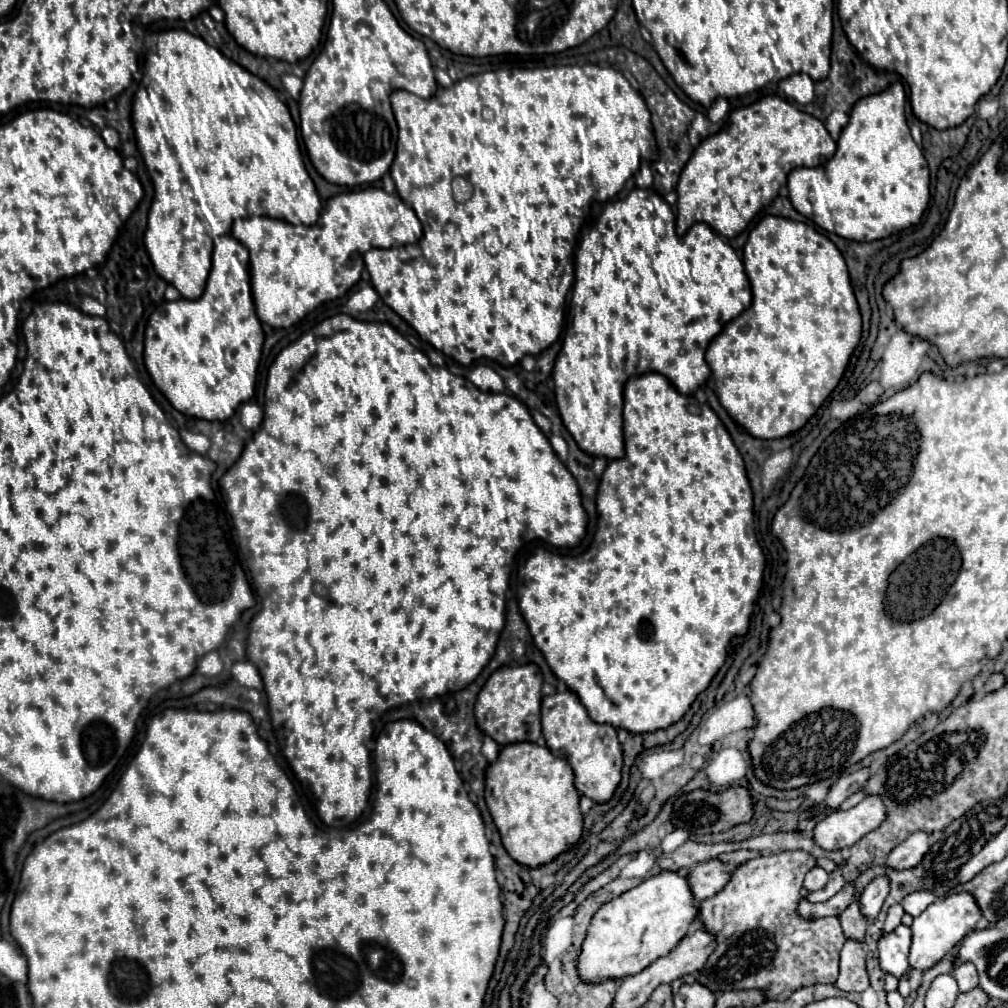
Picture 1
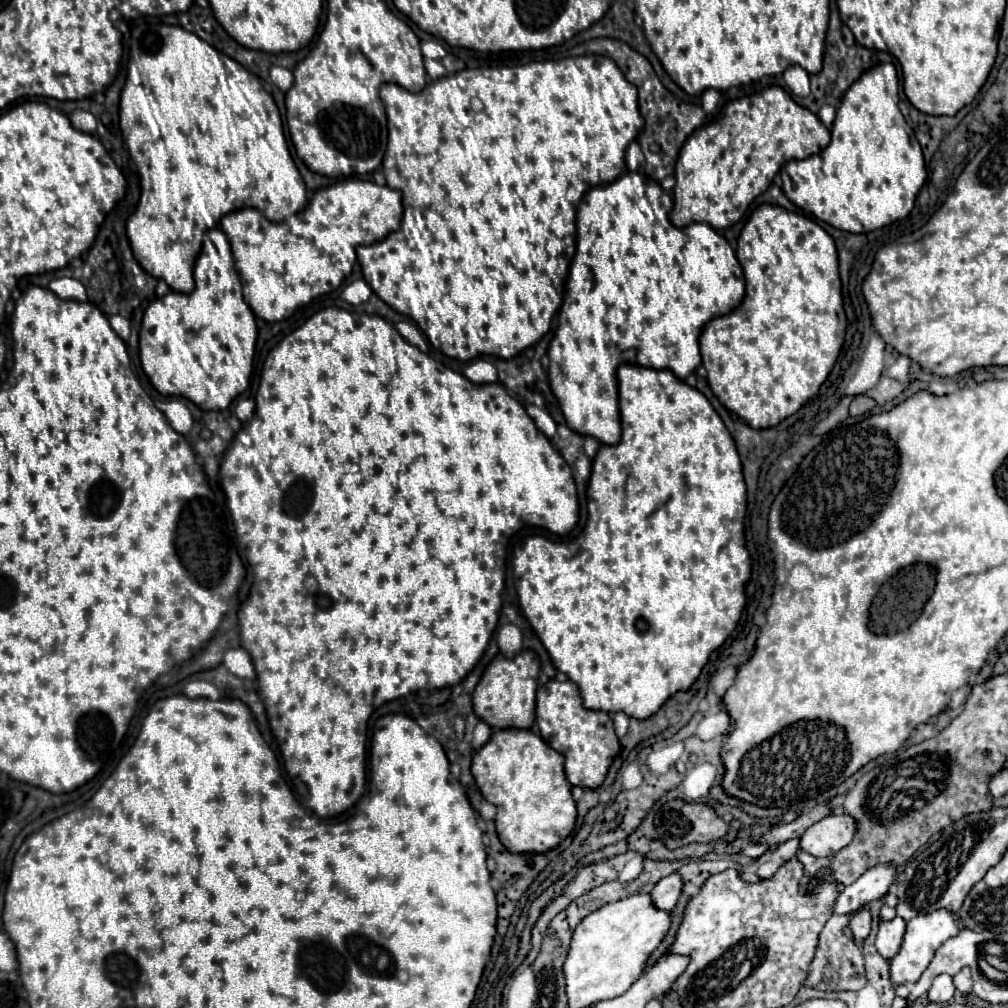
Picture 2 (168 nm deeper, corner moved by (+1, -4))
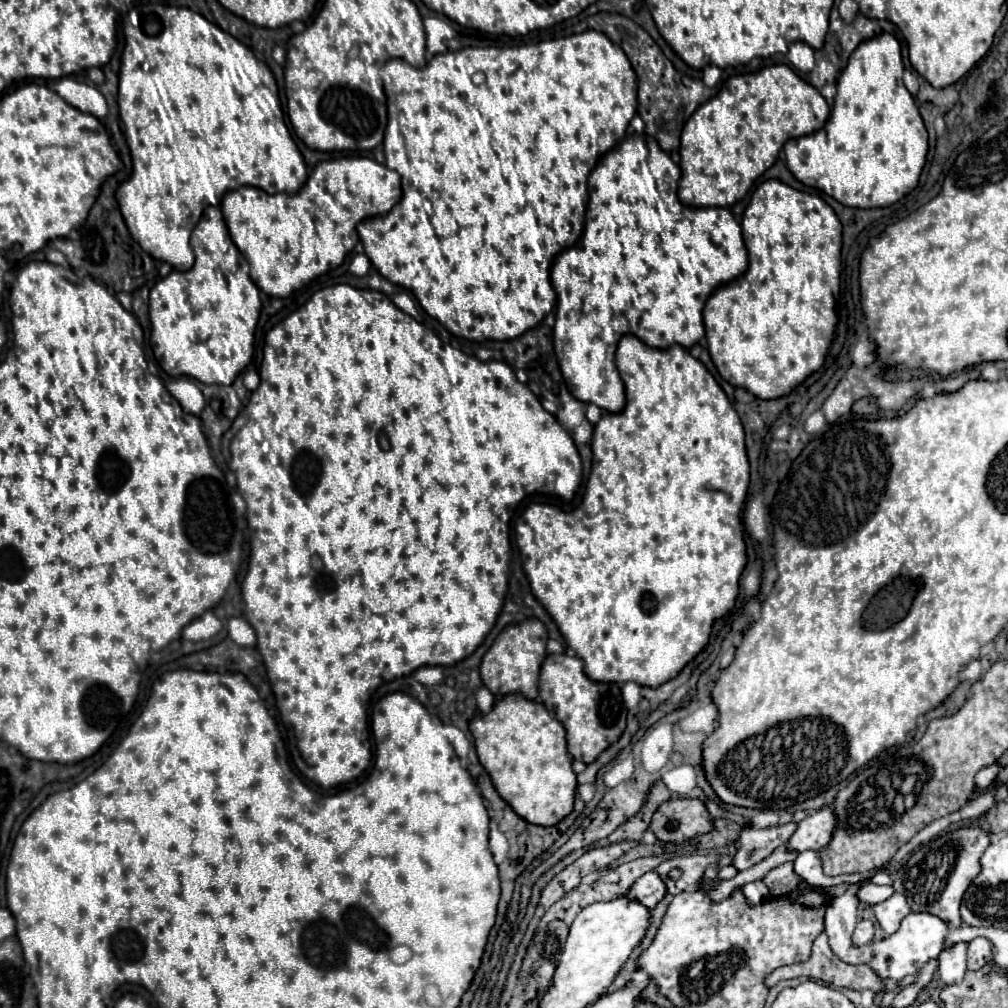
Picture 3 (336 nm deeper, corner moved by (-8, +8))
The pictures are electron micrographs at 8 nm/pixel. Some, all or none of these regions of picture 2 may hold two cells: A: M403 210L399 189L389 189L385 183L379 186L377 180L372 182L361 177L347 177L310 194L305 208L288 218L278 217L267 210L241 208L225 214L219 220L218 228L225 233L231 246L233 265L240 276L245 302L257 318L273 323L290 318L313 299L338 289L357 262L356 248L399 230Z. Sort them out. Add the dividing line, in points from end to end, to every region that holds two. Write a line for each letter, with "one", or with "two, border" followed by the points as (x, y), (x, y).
A: one

